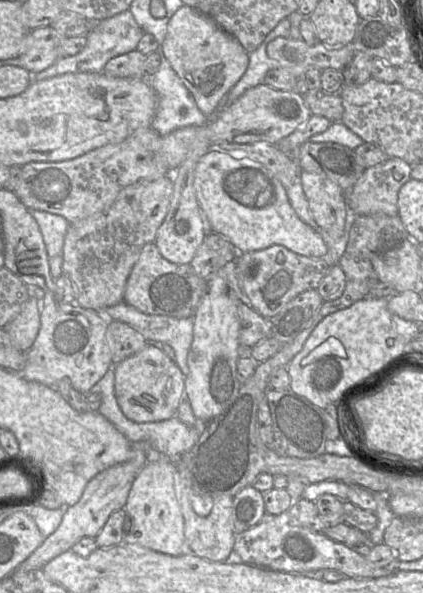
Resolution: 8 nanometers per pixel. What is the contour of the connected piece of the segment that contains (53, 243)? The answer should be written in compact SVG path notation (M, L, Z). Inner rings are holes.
M46 211L30 212L39 226L48 257L62 256L64 239L70 223L64 217Z

